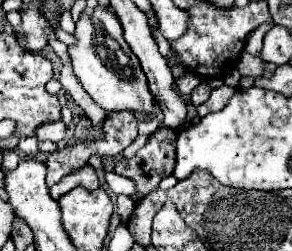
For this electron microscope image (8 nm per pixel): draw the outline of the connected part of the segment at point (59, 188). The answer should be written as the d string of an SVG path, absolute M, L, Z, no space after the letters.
M87 164L87 166L83 166L81 170L65 176L59 184L51 186L51 196L53 196L55 200L59 200L59 196L63 196L65 192L69 192L69 190L73 190L73 188L77 188L77 186L83 186L83 188L97 188L97 186L99 186L99 180L97 180L97 174L95 174L93 166Z

